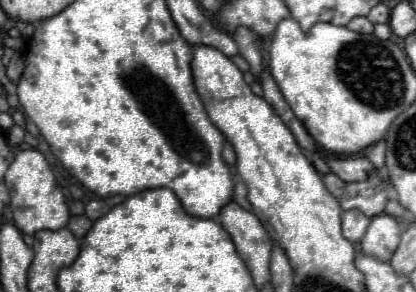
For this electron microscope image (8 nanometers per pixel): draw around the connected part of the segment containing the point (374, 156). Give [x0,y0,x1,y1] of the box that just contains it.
[365,141,385,169]

